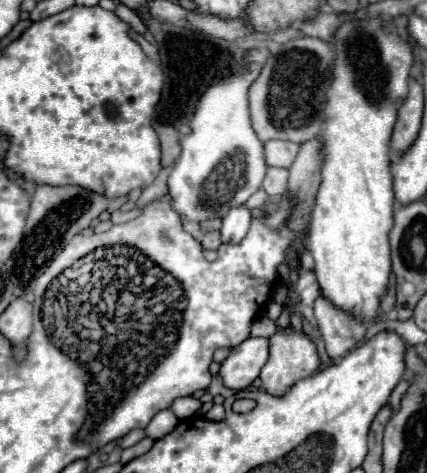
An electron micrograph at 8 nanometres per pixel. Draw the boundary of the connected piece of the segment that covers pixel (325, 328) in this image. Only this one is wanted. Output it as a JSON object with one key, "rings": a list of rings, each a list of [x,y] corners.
{"rings":[[[322,293],[314,301],[314,315],[330,359],[344,357],[366,333],[362,321],[358,321],[352,313],[336,307]]]}

